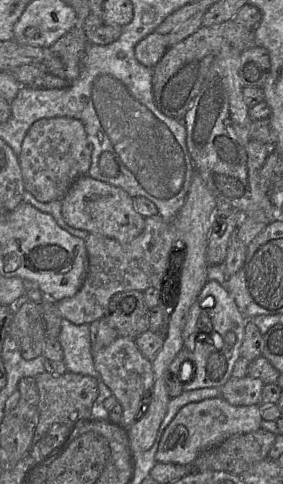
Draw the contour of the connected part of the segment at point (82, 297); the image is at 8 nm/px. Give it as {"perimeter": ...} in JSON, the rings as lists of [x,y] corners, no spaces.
{"perimeter":[[[158,214],[145,218],[142,233],[128,243],[89,234],[85,240],[87,273],[78,292],[56,302],[62,318],[75,325],[90,324],[106,314],[110,299],[122,292],[158,289],[168,270],[169,256],[174,247],[175,232],[170,223]]]}

